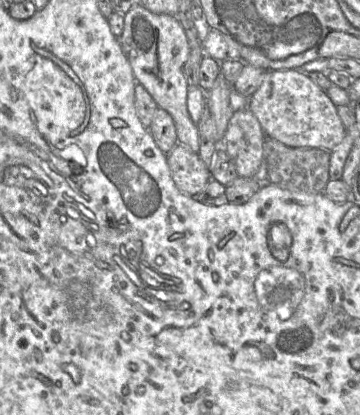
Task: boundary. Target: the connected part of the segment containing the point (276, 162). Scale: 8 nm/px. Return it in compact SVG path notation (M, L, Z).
M266 136L263 157L266 162L267 179L263 184L271 184L282 189L305 194L323 193L329 181L330 153L323 148L295 148Z

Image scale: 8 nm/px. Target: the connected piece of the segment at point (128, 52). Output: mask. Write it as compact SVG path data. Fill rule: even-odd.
M138 3L124 14L119 43L135 78L149 92L157 106L173 118L178 142L198 153L199 133L187 109L189 85L185 77L185 65L189 56L189 42L178 18L175 15L153 13Z

